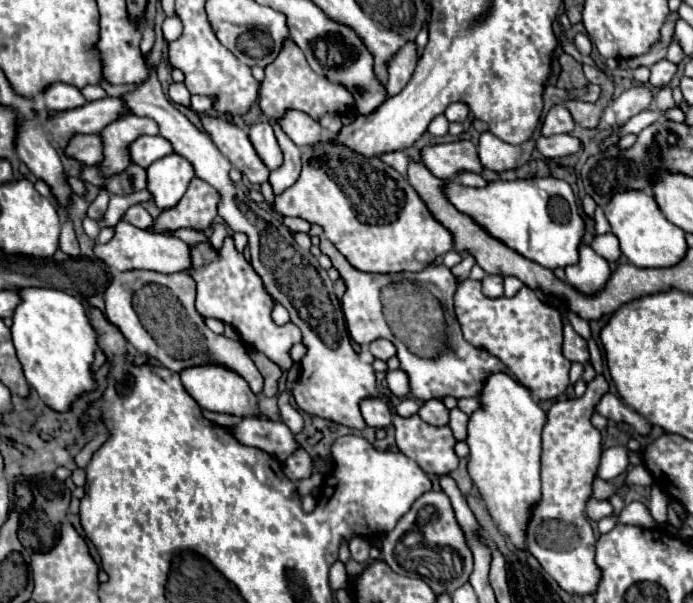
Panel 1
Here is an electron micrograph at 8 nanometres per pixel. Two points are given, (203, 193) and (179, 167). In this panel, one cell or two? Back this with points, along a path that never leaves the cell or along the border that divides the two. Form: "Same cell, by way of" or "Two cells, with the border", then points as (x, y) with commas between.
Two cells, with the border (163, 210), (173, 208), (173, 206), (176, 206), (179, 203), (179, 200), (181, 200), (181, 198), (186, 194), (190, 181), (196, 175)

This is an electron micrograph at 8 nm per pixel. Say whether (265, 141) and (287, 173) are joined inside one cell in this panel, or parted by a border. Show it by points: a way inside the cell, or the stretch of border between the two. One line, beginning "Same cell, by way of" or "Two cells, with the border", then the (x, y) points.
Two cells, with the border (269, 120), (282, 152), (281, 166), (270, 171)

